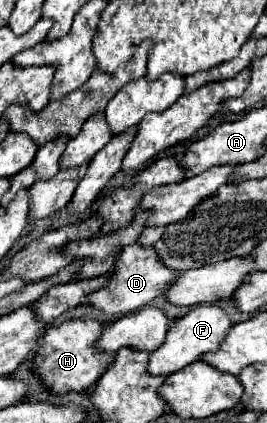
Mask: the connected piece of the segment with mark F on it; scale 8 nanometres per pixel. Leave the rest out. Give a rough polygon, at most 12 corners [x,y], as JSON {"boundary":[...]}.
{"boundary":[[216,305],[170,325],[150,353],[152,375],[172,375],[216,351],[232,327]]}

